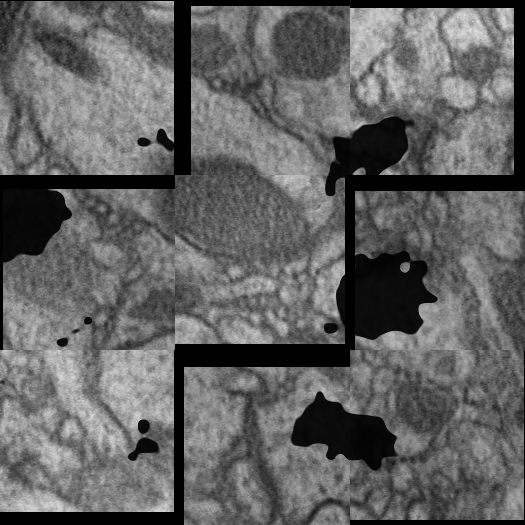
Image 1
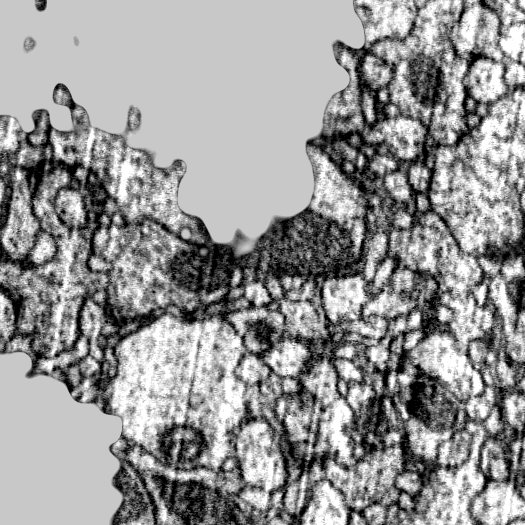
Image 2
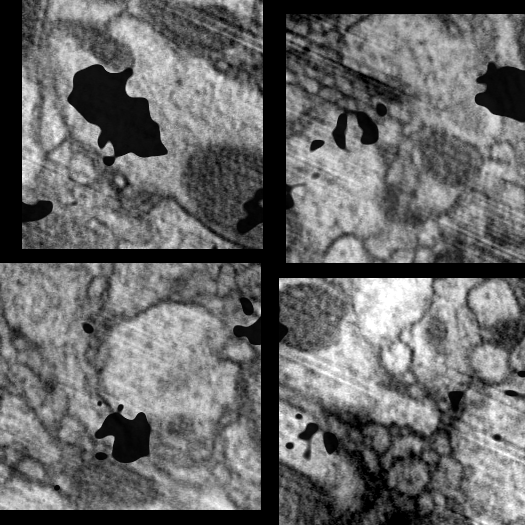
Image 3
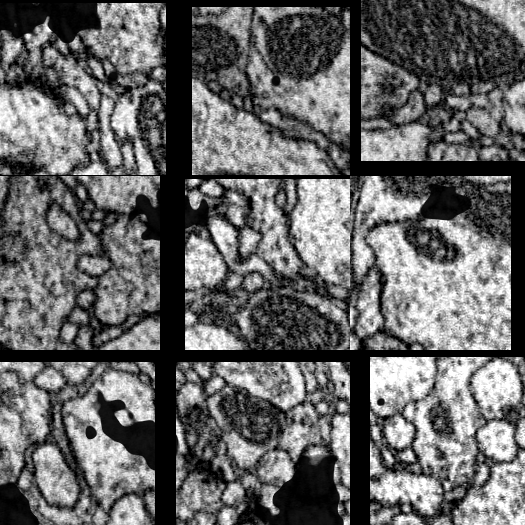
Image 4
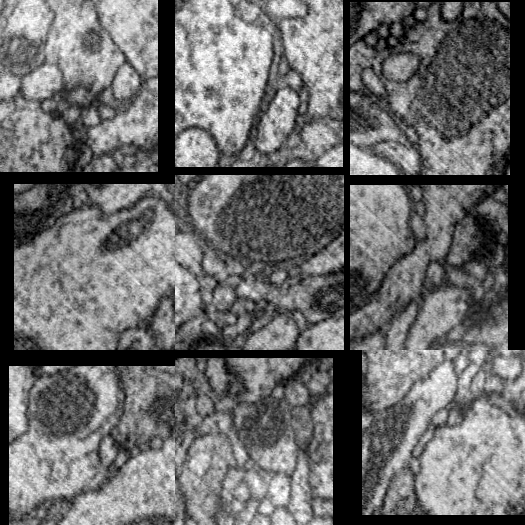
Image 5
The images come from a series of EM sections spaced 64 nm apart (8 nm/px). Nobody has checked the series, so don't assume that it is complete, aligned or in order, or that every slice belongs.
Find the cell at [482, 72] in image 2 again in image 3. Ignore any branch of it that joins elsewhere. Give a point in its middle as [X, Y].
[489, 361]

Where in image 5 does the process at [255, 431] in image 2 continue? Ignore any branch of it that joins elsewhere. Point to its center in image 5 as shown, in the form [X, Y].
[278, 120]

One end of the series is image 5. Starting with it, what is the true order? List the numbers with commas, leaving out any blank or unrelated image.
5, 1, 3, 4, 2

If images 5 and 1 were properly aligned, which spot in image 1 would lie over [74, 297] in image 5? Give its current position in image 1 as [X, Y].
[112, 114]

